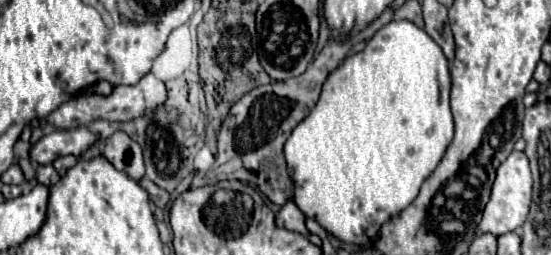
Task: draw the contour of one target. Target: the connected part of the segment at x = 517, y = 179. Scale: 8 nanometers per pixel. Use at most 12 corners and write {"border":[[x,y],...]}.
{"border":[[522,151],[496,171],[478,235],[520,229],[532,199]]}

